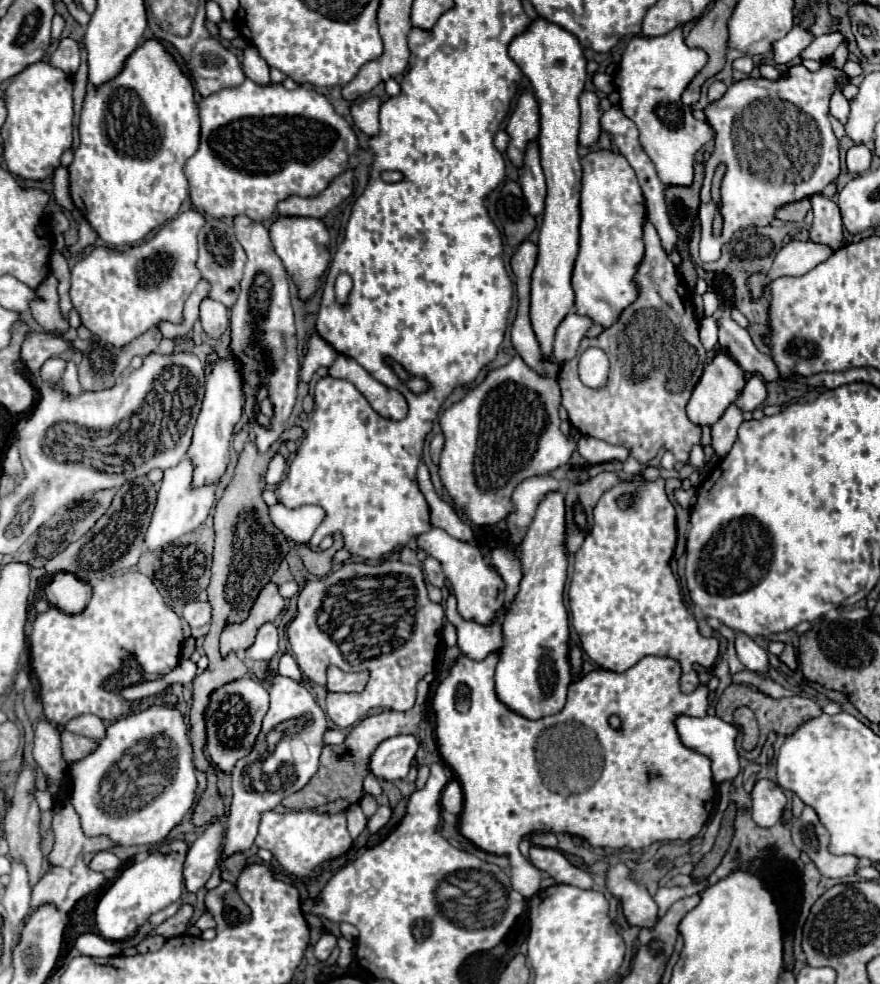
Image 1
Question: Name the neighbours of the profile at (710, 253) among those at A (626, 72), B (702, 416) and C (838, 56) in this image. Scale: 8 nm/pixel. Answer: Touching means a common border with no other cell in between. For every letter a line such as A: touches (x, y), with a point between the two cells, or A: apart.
A: touches (712, 129)
B: apart
C: touches (834, 67)

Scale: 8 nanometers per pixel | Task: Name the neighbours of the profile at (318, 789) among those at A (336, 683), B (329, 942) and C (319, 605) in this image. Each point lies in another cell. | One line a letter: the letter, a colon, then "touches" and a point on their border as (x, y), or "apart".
A: apart
B: apart
C: touches (390, 708)

